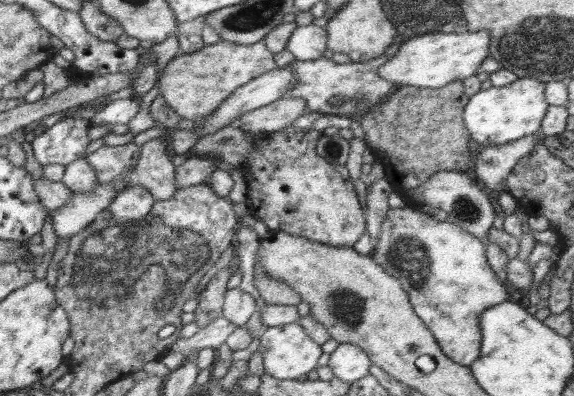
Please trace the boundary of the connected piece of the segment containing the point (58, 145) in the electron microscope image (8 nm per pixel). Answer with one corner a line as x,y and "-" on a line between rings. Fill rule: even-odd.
57,117
49,128
31,142
35,159
42,166
66,166
85,157
90,142
87,136
90,125
89,120
81,117

